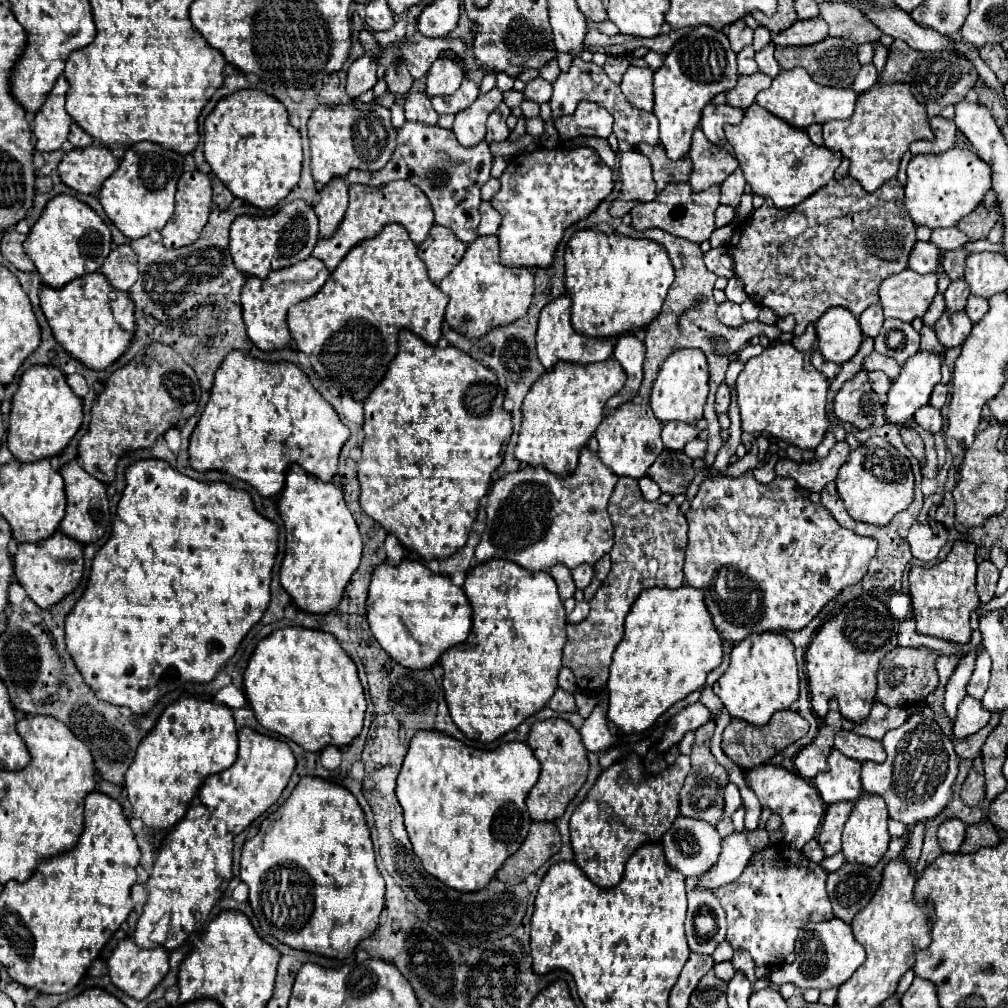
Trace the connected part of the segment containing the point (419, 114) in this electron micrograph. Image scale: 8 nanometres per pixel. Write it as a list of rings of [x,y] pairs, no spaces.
[[[424,92],[408,94],[408,98],[404,100],[404,112],[406,112],[406,120],[418,120],[424,124],[436,124],[438,120],[438,114],[434,112],[430,98],[424,96]]]

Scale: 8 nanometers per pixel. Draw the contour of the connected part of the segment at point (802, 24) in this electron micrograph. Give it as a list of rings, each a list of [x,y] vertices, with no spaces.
[[[818,16],[810,20],[798,20],[780,34],[772,34],[776,46],[808,46],[828,36],[828,24]]]

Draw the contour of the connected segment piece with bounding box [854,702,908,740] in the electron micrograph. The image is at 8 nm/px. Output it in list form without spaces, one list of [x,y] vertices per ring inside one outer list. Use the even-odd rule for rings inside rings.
[[[874,702],[872,710],[870,710],[870,716],[866,720],[858,722],[854,726],[854,732],[860,734],[860,736],[882,740],[882,736],[888,730],[902,726],[906,722],[906,718],[908,718],[908,712],[904,708],[890,708],[886,704]]]

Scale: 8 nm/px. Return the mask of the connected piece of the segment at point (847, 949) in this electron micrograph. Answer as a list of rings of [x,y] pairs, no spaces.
[[[832,918],[824,922],[808,922],[806,926],[802,926],[796,938],[794,954],[796,954],[796,960],[792,964],[782,964],[778,966],[778,972],[770,974],[770,980],[774,984],[792,982],[794,986],[802,990],[836,988],[844,984],[858,970],[858,966],[866,960],[864,948],[854,940],[850,926],[840,918]]]

